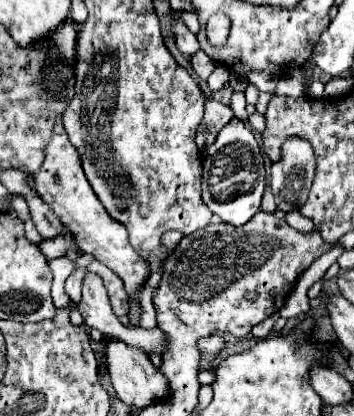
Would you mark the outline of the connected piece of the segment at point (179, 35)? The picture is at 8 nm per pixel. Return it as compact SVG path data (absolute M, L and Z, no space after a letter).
M177 20L177 24L175 24L175 42L181 52L195 54L199 50L199 42L197 42L195 34L185 24L181 24L181 20Z

